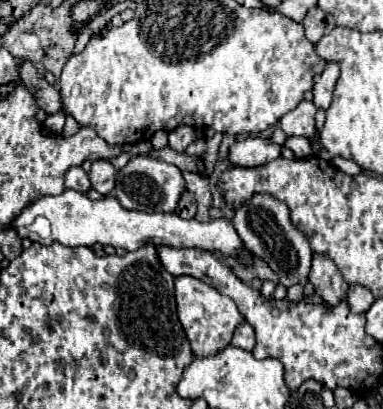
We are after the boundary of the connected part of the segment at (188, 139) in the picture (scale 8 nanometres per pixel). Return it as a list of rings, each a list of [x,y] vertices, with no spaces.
[[[182,125],[182,127],[176,127],[168,135],[168,147],[174,149],[174,151],[184,151],[194,139],[196,139],[196,131],[188,125]]]

